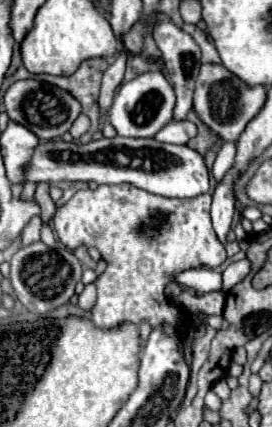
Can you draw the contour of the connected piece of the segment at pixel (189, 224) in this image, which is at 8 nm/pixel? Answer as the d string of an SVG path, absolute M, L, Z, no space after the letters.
M129 183L121 185L99 185L97 189L81 189L73 195L73 199L61 205L53 215L53 231L59 241L67 249L77 247L95 247L101 253L101 259L107 263L103 275L95 281L97 285L97 305L91 311L91 321L99 329L115 329L123 323L141 325L141 321L149 321L149 325L163 327L171 325L173 335L177 337L179 347L183 349L181 331L185 327L183 311L179 305L171 303L165 295L165 287L173 283L173 277L187 269L201 269L219 267L225 259L225 247L219 241L217 233L211 225L211 195L199 195L193 199L171 199L161 195L151 195L149 191L141 191Z

